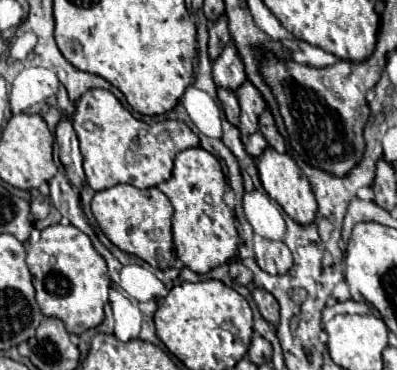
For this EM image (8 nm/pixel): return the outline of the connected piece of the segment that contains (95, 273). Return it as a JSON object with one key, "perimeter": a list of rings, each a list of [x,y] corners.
{"perimeter":[[[53,224],[45,228],[39,242],[31,244],[27,252],[27,266],[33,274],[33,286],[37,290],[37,304],[41,312],[63,320],[69,334],[83,334],[103,322],[103,306],[107,304],[107,292],[111,288],[107,264],[93,248],[89,236],[79,228],[71,224]]]}

